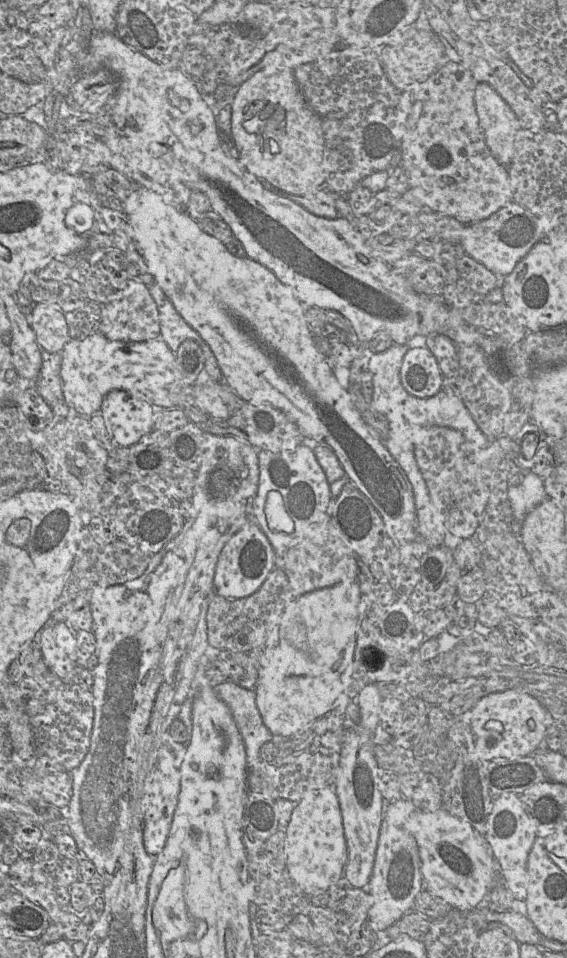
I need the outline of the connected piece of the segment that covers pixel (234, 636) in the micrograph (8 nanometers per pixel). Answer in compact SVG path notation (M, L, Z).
M274 567L260 588L248 597L227 599L215 593L206 615L210 650L249 652L255 648L264 649L273 627L278 627L282 618L289 591L287 574Z

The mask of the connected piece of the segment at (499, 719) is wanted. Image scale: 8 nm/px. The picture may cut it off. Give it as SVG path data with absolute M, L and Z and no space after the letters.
M507 689L485 695L469 710L469 724L476 753L484 761L526 757L539 749L546 749L543 741L548 713L535 697L524 690Z

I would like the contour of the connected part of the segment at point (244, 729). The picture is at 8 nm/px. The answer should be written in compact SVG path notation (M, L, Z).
M231 680L215 685L214 692L229 707L243 738L247 766L261 761L260 748L274 736L264 724L256 705L255 689L243 688Z

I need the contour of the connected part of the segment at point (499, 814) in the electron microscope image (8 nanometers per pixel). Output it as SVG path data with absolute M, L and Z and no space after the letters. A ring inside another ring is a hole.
M517 794L494 797L492 811L487 821L485 840L494 858L499 862L506 884L515 900L525 901L527 897L527 860L537 830L525 806Z

